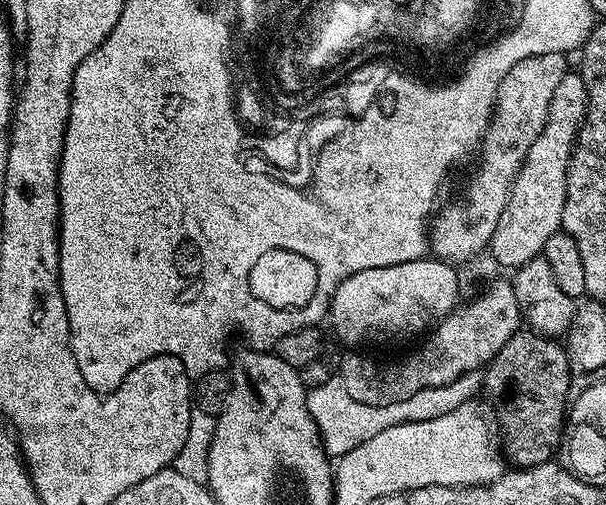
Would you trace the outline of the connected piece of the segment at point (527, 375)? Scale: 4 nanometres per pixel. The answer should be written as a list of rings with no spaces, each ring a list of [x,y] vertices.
[[[533,331],[515,333],[498,356],[485,366],[484,389],[494,397],[503,396],[500,445],[511,466],[527,469],[551,460],[557,449],[559,452],[571,400],[570,364],[565,348],[555,338]]]

